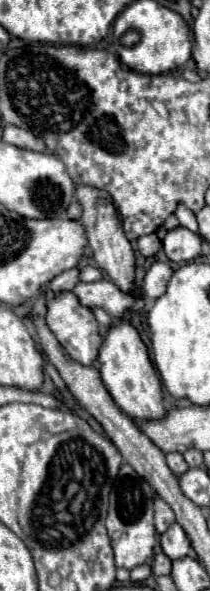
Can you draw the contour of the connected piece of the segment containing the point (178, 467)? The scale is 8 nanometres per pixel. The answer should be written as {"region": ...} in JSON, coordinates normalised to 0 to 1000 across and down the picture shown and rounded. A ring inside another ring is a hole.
{"region":[[[805,766],[805,770],[795,770],[795,787],[805,787],[805,794],[814,794],[833,804],[871,804],[871,800],[900,794],[862,766]]]}

